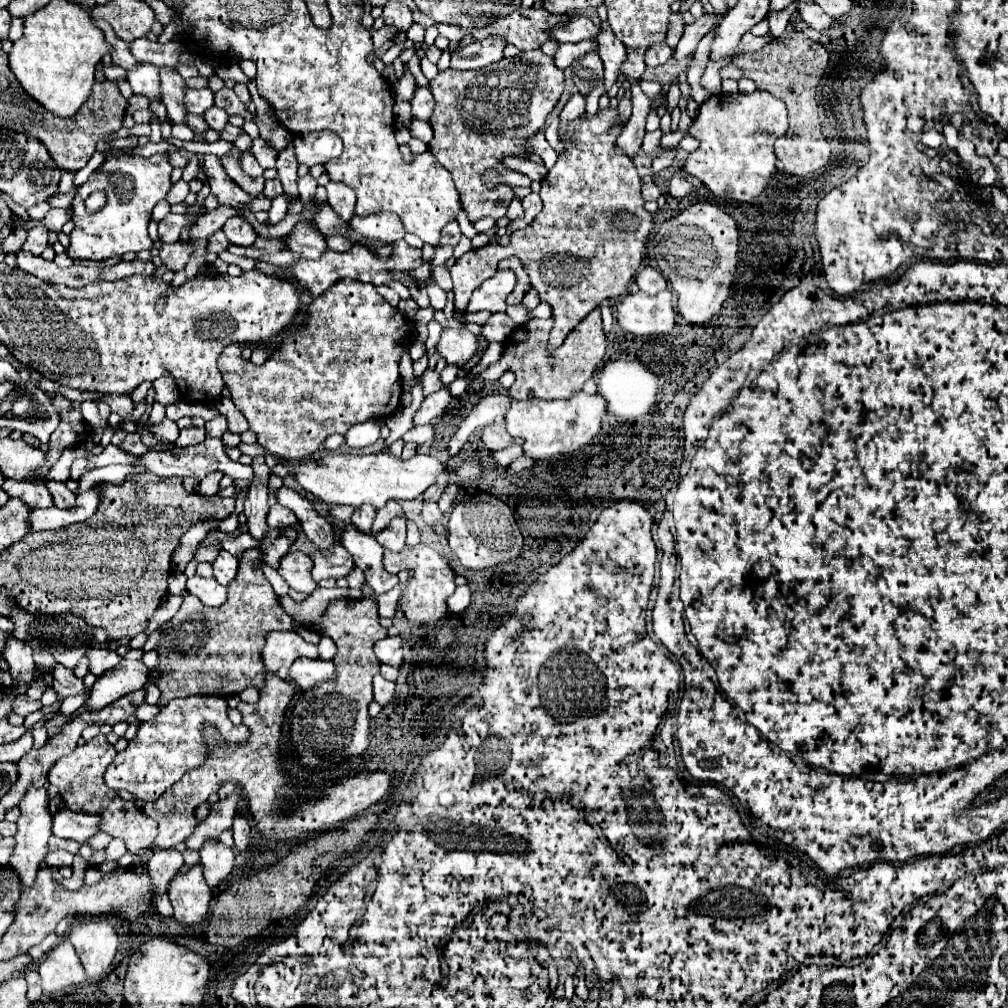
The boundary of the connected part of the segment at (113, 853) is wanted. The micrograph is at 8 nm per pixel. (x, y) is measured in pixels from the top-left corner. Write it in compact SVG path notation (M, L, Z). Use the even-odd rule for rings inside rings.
M112 840L106 848L104 848L104 856L106 860L118 860L124 854L124 844L118 840Z

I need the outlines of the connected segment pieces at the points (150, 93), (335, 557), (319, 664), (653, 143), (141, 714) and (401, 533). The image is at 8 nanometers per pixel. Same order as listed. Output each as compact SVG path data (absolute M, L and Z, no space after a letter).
M136 64L136 68L126 72L126 78L130 80L130 86L134 94L144 94L150 100L160 100L160 74L158 68L152 68L152 64Z
M334 544L334 548L324 548L324 550L316 548L310 554L310 558L312 558L312 578L316 582L324 578L348 576L348 572L354 566L350 552L340 544Z
M298 658L290 668L290 678L296 686L302 690L312 688L316 682L330 680L334 676L334 664L324 660L312 660L312 658Z
M660 129L647 132L643 139L642 149L648 153L656 151L660 145L662 135L663 133Z
M140 704L140 708L136 708L134 716L136 716L140 722L146 722L146 720L152 720L158 712L160 712L160 708L158 708L156 704Z
M396 516L396 520L392 520L392 524L388 524L388 528L378 532L376 540L382 548L388 548L392 552L400 552L406 542L406 518Z

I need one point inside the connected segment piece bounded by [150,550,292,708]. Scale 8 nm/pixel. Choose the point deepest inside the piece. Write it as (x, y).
(203, 650)

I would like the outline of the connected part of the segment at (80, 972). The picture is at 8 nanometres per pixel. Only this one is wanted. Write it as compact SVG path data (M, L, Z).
M70 940L54 946L38 964L38 972L42 976L42 990L52 994L70 992L78 984L86 980L86 972L72 948Z

